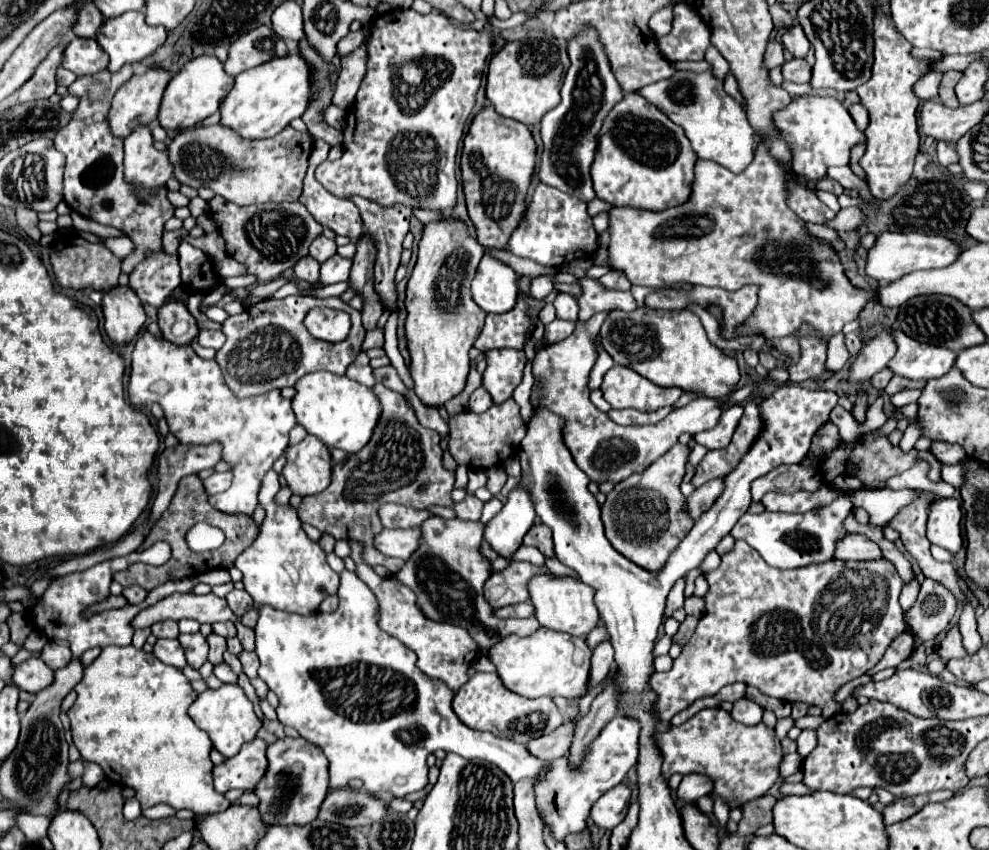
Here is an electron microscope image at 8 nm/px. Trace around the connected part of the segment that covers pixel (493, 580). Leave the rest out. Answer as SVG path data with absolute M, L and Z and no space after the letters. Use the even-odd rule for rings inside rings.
M511 561L501 573L493 573L485 581L485 599L493 609L523 603L529 599L527 585L535 575L553 577L547 567L537 567L527 561Z

